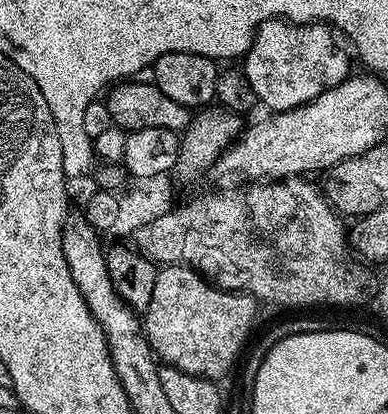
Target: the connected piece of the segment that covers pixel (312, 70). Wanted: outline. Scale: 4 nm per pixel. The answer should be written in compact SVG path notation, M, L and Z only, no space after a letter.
M278 17L261 23L242 61L257 102L268 111L299 109L307 101L347 81L350 76L348 57L336 46L331 32L333 30L324 23L297 23Z

